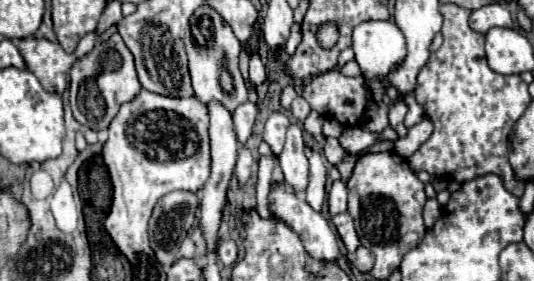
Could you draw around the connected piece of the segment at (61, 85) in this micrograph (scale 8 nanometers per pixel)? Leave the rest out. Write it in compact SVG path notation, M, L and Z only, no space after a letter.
M95 31L88 33L80 40L72 54L64 52L64 48L58 42L34 36L18 40L18 48L26 62L26 68L44 84L44 88L62 94L68 88L68 74L74 60L83 53L90 52L95 46L96 38Z

